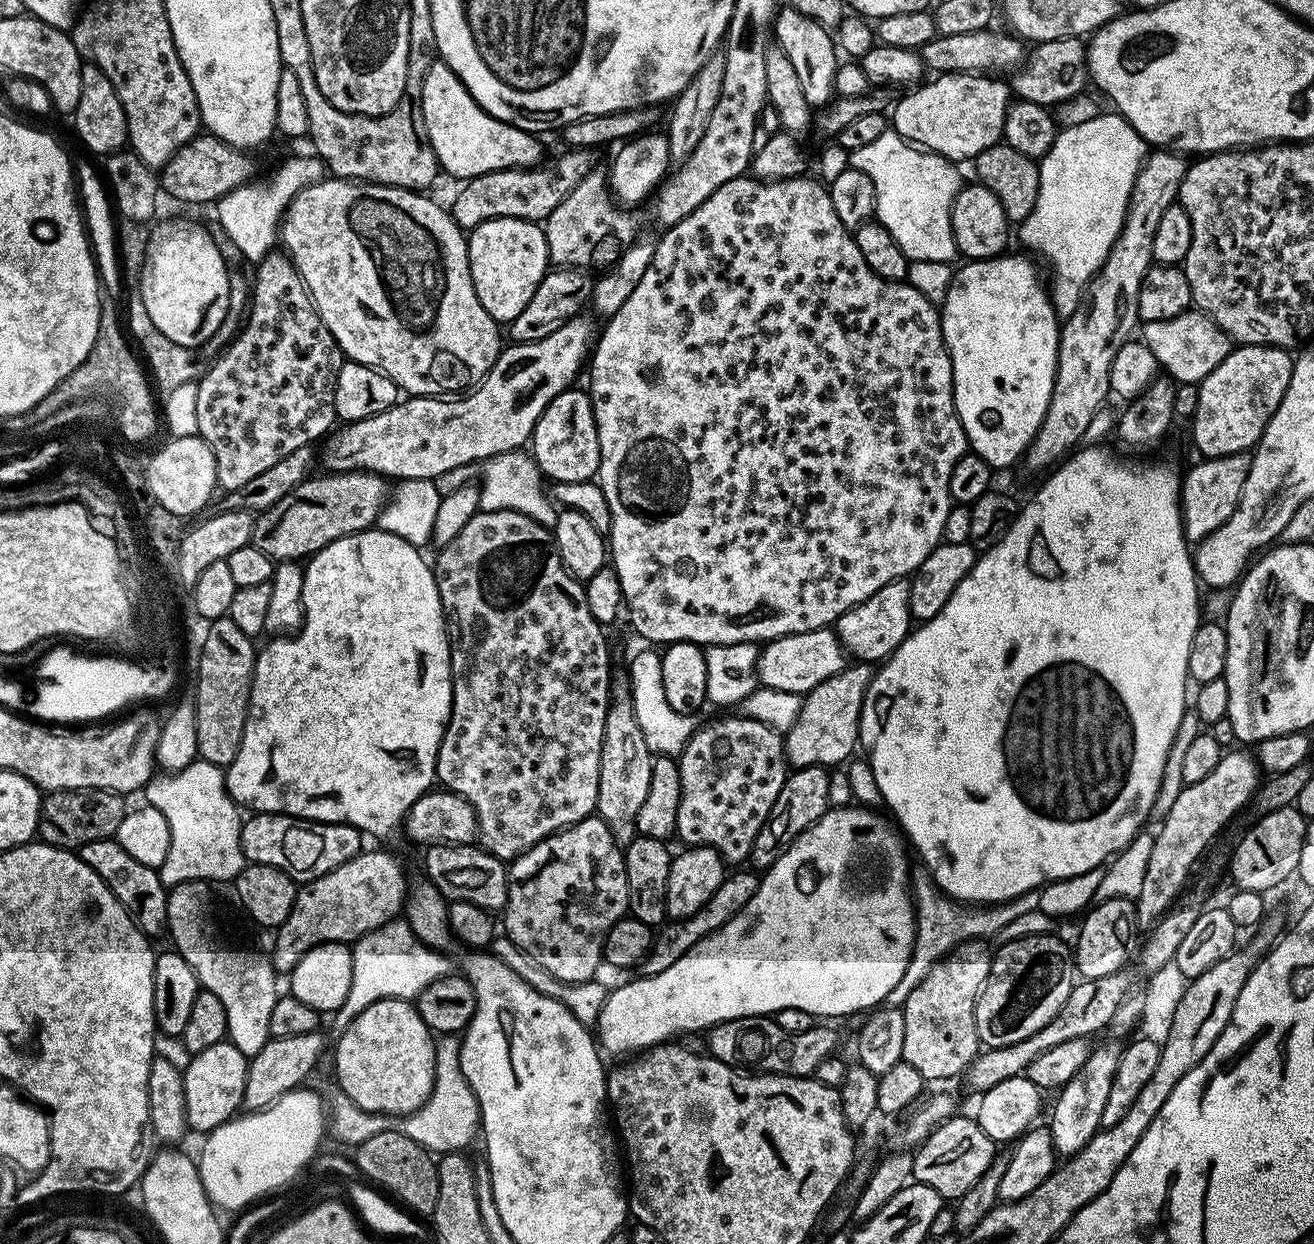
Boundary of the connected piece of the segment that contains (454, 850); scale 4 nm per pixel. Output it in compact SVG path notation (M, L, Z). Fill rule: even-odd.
M434 844L424 856L427 883L437 888L444 899L451 902L474 902L486 911L496 914L508 905L508 870L505 861L494 858L489 852L470 844Z

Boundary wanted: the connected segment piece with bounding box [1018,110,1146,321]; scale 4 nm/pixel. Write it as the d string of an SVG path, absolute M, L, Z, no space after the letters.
M1107 111L1101 116L1080 120L1069 128L1061 127L1057 131L1054 146L1050 146L1048 153L1039 161L1038 202L1034 202L1034 210L1030 210L1030 214L1018 228L1021 242L1026 247L1041 252L1052 263L1050 295L1056 315L1061 321L1068 320L1070 314L1074 314L1085 286L1104 265L1110 246L1118 238L1136 175L1146 157L1146 145L1138 130L1134 130L1134 126L1130 126L1130 122L1119 112Z

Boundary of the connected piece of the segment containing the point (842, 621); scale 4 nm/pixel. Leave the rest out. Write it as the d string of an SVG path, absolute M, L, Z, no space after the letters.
M895 580L870 594L858 606L837 618L834 631L849 657L860 662L883 662L907 638L914 621L910 614L908 580Z

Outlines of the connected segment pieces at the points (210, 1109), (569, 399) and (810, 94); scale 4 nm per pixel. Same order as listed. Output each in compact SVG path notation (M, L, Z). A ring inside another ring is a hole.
M231 1042L215 1044L210 1050L202 1050L191 1057L192 1060L183 1069L185 1084L185 1118L188 1120L188 1128L197 1128L201 1134L212 1132L226 1121L233 1119L241 1111L244 1103L244 1091L246 1090L246 1074L248 1073L249 1057L245 1049L235 1048Z
M574 389L560 392L532 431L530 450L533 460L541 473L555 483L592 480L599 473L601 452L591 395Z
M784 6L776 13L774 40L787 58L790 58L790 63L798 74L799 85L802 86L806 102L812 106L827 105L834 96L832 87L838 67L838 49L834 43L833 33L814 22L812 18L806 18L806 14L794 10L791 6Z

